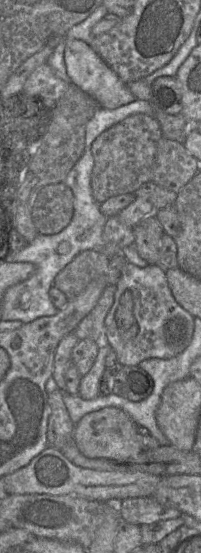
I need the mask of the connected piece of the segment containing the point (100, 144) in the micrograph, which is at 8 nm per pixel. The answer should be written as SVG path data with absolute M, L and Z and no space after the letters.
M135 114L113 125L94 140L91 146L94 158L91 189L98 204L117 195L134 194L144 183L152 180L157 143L162 137L155 117Z

